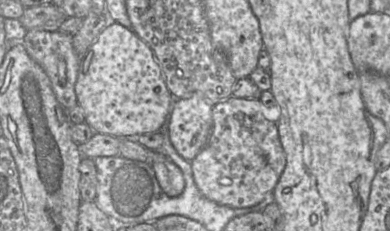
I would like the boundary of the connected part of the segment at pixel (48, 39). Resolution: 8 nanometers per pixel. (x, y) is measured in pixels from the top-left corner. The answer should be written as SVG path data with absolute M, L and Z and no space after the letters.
M31 29L23 40L29 56L38 63L50 79L51 87L57 101L67 110L74 108L78 102L75 92L81 57L73 46L73 36L60 31Z

